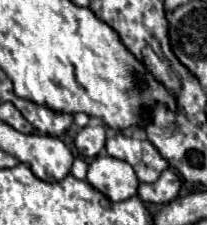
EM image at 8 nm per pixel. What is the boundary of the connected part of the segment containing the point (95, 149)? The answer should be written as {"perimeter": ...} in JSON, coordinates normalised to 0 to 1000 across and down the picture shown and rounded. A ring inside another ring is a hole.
{"perimeter":[[[430,551],[430,560],[391,569],[382,596],[362,604],[362,658],[372,658],[372,676],[391,693],[459,702],[459,693],[478,693],[498,676],[507,622],[517,622],[507,560],[488,560],[488,551]]]}

